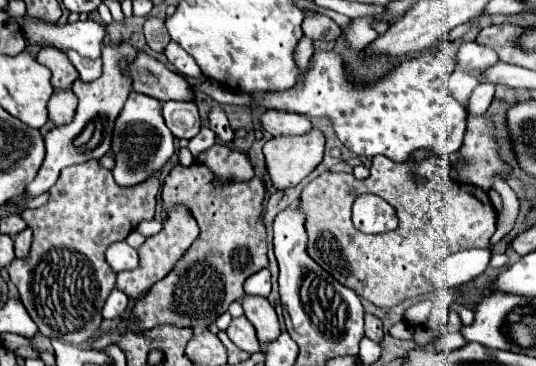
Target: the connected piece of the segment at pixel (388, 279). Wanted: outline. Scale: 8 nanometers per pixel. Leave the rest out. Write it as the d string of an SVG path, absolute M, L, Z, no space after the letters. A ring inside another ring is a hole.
M432 154L432 158L424 158L420 162L404 162L396 164L388 160L386 156L376 156L370 168L370 176L366 180L356 180L354 174L336 174L336 172L324 172L318 178L314 178L308 186L304 186L300 194L300 208L306 214L306 234L308 234L308 256L314 258L324 270L328 270L342 286L348 286L354 290L360 298L366 298L374 302L376 306L396 306L406 298L420 296L430 292L432 284L424 278L424 270L430 264L440 264L446 256L458 252L458 250L470 250L470 248L488 248L492 250L490 238L496 230L496 208L492 206L488 192L472 186L472 184L460 184L448 178L448 160L442 156ZM414 176L420 176L422 182L416 182ZM360 194L376 194L382 200L390 202L394 206L396 216L400 218L400 224L394 232L384 234L364 234L356 230L350 218L352 202Z

